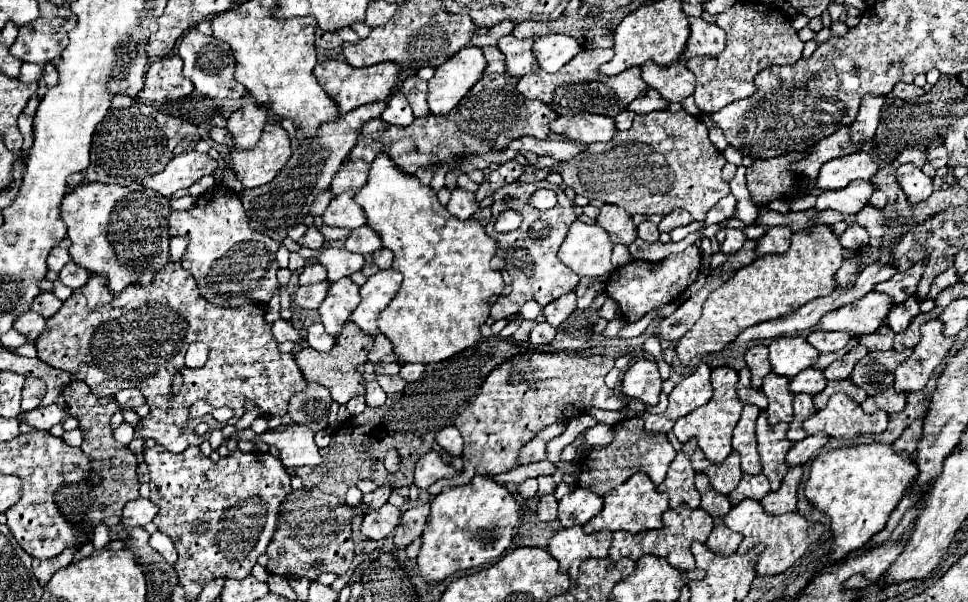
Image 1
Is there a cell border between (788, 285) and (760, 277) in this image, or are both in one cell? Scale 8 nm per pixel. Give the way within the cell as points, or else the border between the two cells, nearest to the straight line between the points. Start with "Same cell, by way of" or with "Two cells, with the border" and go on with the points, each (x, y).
Same cell, by way of (768, 297)

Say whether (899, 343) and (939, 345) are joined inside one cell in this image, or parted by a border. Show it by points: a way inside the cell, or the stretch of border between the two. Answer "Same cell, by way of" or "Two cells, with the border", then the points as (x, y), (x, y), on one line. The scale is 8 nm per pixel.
Two cells, with the border (913, 349), (921, 341), (921, 326), (923, 324), (926, 324), (928, 321), (938, 319)

